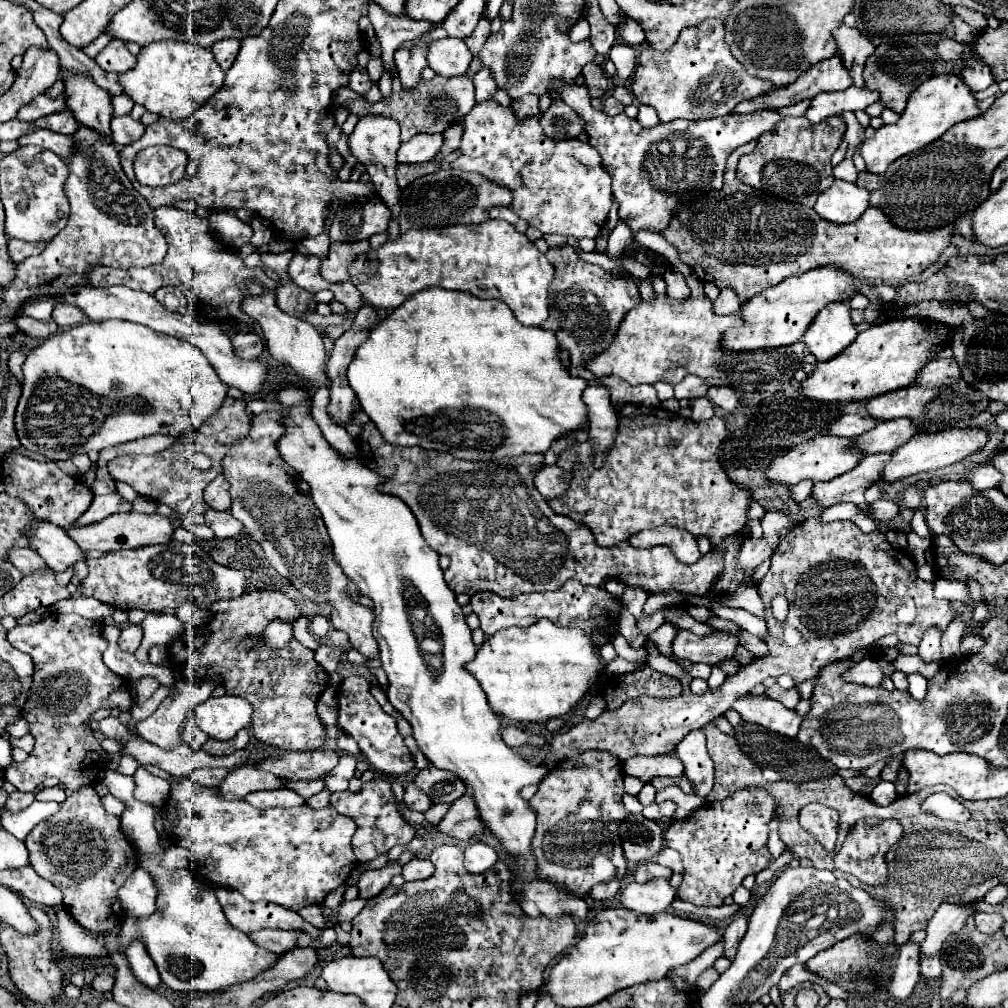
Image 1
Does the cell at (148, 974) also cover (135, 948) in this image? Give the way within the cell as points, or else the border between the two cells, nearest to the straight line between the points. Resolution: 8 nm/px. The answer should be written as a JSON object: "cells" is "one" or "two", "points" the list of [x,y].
{"cells":"one","points":[[140,963]]}

